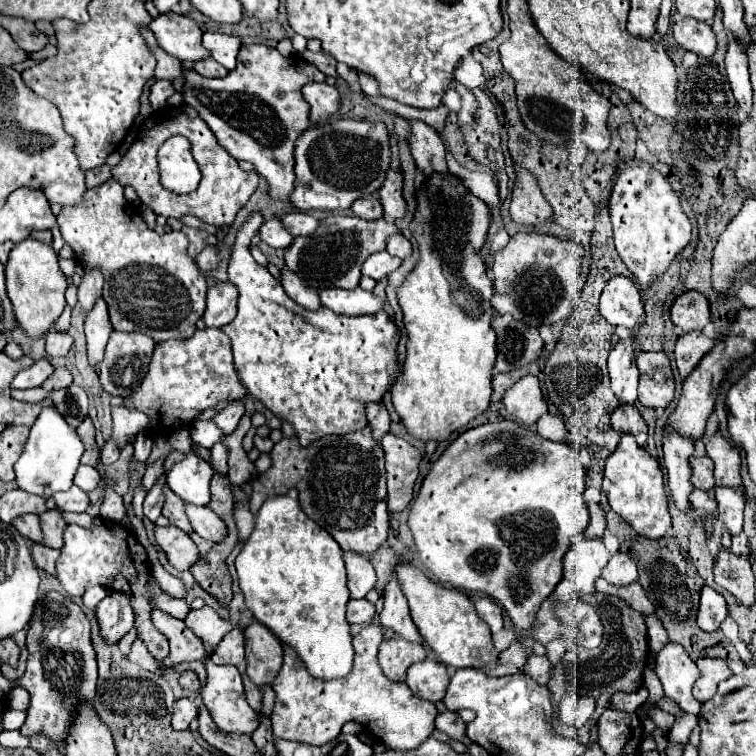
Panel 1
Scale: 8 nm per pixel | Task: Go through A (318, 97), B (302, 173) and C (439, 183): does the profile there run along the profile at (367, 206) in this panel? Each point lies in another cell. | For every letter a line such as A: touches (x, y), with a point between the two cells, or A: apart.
A: apart
B: touches (360, 197)
C: apart

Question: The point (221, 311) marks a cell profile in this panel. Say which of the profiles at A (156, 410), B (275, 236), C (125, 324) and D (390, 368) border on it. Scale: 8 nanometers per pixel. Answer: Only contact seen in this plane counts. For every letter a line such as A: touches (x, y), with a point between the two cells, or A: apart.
A: touches (214, 327)
B: apart
C: touches (205, 299)
D: touches (237, 302)

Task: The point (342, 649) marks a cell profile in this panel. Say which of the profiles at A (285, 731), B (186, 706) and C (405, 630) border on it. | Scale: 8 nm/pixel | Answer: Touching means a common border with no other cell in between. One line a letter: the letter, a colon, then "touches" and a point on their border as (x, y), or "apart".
A: touches (317, 677)
B: apart
C: apart

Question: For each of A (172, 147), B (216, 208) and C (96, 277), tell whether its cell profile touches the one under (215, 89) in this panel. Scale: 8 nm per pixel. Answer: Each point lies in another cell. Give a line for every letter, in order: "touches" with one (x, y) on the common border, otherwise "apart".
A: apart
B: touches (210, 131)
C: apart

